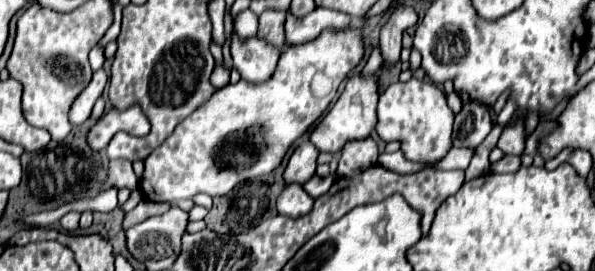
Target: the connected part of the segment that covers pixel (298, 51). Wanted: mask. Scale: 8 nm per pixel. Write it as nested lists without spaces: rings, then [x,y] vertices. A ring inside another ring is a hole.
[[[347,26],[345,30],[323,30],[313,42],[289,46],[273,72],[273,78],[251,84],[239,80],[237,84],[227,84],[219,88],[209,102],[199,106],[177,130],[145,160],[145,174],[139,182],[145,198],[155,202],[177,202],[193,198],[197,194],[223,196],[229,194],[241,180],[247,180],[247,168],[229,168],[221,158],[223,142],[237,138],[239,142],[251,144],[257,154],[255,178],[273,172],[289,146],[307,132],[307,128],[325,112],[337,94],[339,84],[347,74],[363,60],[365,44],[361,26]],[[323,72],[331,78],[331,90],[325,96],[315,96],[311,90],[313,76]]]

